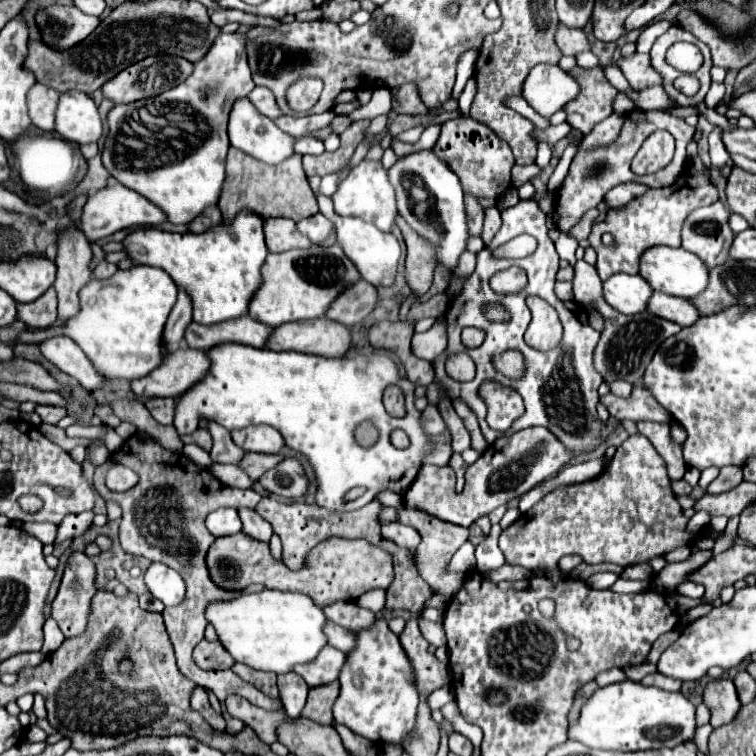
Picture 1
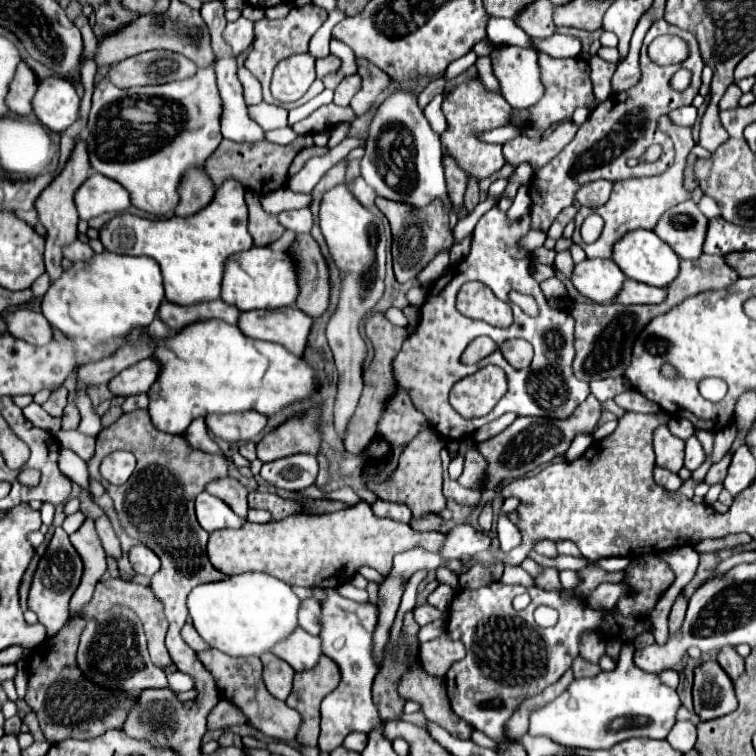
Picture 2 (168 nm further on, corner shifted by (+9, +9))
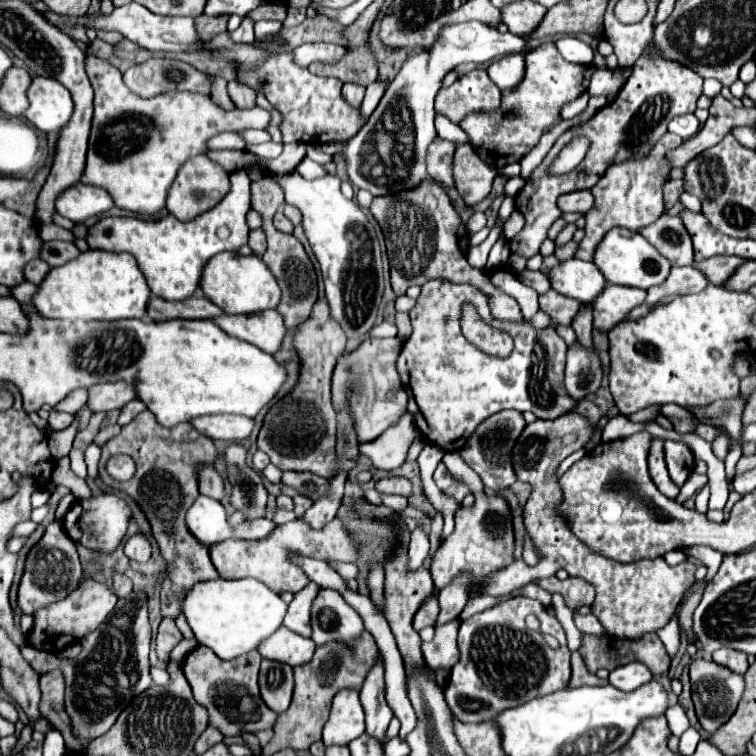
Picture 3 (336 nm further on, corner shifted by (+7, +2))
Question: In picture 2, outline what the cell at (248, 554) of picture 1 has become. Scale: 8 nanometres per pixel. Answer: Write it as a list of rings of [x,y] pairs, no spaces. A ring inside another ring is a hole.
[[[361,501],[345,511],[305,513],[265,525],[247,521],[245,527],[239,529],[213,531],[209,535],[207,555],[211,565],[229,577],[247,571],[263,571],[289,585],[323,587],[325,579],[331,579],[339,573],[341,583],[345,583],[363,565],[387,575],[397,553],[413,547],[425,547],[427,551],[439,553],[445,545],[445,539],[447,533],[443,531],[417,531],[405,523],[375,517],[371,505]]]

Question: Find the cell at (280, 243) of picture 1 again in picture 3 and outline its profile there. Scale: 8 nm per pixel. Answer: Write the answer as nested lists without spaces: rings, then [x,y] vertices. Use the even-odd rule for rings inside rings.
[[[261,228],[257,230],[251,230],[249,234],[249,248],[255,256],[263,256],[265,248],[267,248],[267,240],[265,240],[265,232]]]

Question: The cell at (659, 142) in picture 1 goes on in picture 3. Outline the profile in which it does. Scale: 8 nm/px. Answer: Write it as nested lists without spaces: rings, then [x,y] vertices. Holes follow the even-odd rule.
[[[667,132],[655,146],[653,150],[643,158],[643,160],[627,160],[623,164],[613,164],[607,168],[605,176],[593,186],[595,194],[595,210],[585,214],[585,238],[579,244],[575,258],[579,260],[593,260],[593,252],[601,238],[613,228],[613,226],[623,226],[633,232],[639,228],[655,222],[663,214],[663,184],[669,174],[665,152],[671,148],[677,148],[683,140],[677,134]]]

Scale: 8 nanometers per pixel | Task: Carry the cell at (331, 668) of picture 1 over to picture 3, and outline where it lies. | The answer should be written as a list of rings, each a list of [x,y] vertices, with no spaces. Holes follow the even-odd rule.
[[[281,626],[279,630],[275,630],[275,634],[271,634],[271,638],[265,638],[257,646],[257,650],[267,660],[277,660],[277,662],[285,662],[291,666],[299,666],[313,658],[315,642],[311,642],[311,638],[303,638],[295,634],[293,630]]]

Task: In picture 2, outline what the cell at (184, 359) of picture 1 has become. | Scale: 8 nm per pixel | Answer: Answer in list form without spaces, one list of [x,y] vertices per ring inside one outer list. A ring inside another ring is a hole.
[[[149,357],[149,359],[143,359],[141,363],[135,363],[133,367],[127,367],[125,371],[121,371],[113,381],[109,381],[109,389],[115,395],[123,395],[123,397],[145,393],[157,381],[159,373],[161,373],[161,363],[153,357]]]

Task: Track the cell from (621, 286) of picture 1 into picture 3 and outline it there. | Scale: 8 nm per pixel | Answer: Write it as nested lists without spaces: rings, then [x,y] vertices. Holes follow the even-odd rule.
[[[577,258],[559,262],[549,270],[549,282],[555,292],[589,304],[607,286],[603,274],[593,262],[583,262]]]

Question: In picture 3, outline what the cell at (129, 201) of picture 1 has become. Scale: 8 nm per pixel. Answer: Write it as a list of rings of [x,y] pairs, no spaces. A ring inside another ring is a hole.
[[[81,182],[63,190],[63,194],[59,194],[59,200],[55,202],[55,210],[71,222],[85,222],[87,218],[103,214],[113,206],[115,204],[111,196],[103,188],[87,186]]]

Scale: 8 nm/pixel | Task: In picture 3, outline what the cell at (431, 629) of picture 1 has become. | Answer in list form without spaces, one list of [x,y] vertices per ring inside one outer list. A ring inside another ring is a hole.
[[[431,594],[431,598],[427,598],[427,602],[423,602],[423,606],[419,606],[419,614],[415,614],[415,630],[419,632],[425,626],[433,626],[439,614],[439,604],[437,604],[437,596]]]

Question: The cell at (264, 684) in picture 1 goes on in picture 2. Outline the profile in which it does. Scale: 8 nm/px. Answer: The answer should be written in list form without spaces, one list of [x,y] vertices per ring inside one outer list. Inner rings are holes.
[[[209,649],[199,653],[199,659],[203,661],[203,665],[215,675],[219,687],[221,687],[221,695],[229,701],[233,701],[249,719],[249,723],[253,727],[257,727],[259,731],[263,731],[267,737],[273,739],[281,739],[281,741],[293,741],[297,743],[297,733],[299,727],[303,723],[301,715],[287,707],[283,701],[273,699],[273,695],[269,695],[265,683],[263,683],[263,665],[257,657],[249,657],[249,659],[237,659],[237,657],[229,657],[217,649]]]

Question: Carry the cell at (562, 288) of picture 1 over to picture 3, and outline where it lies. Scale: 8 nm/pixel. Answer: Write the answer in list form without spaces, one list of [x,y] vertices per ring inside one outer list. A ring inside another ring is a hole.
[[[549,290],[547,294],[539,296],[539,308],[551,318],[551,328],[557,328],[557,326],[569,326],[573,322],[573,318],[577,316],[579,312],[579,306],[581,302],[579,300],[571,300],[571,298],[565,298],[561,294],[557,294],[555,290]]]

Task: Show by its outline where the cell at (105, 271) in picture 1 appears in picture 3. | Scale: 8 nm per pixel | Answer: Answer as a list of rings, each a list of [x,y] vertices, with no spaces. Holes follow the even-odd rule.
[[[51,240],[43,242],[41,246],[41,260],[45,260],[49,266],[63,266],[71,258],[79,256],[79,250],[73,242],[63,242],[63,240]]]

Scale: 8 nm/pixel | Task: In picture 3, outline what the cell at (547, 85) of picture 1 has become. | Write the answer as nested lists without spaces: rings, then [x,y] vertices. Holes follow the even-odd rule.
[[[509,54],[507,58],[491,62],[487,68],[487,74],[501,90],[515,88],[523,80],[523,74],[525,74],[523,54]]]

